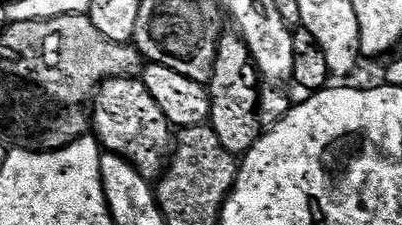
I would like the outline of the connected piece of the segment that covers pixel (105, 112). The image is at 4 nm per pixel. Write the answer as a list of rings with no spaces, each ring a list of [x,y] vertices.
[[[140,77],[107,78],[97,87],[91,103],[91,130],[102,151],[126,158],[145,178],[157,180],[164,174],[175,134]]]

